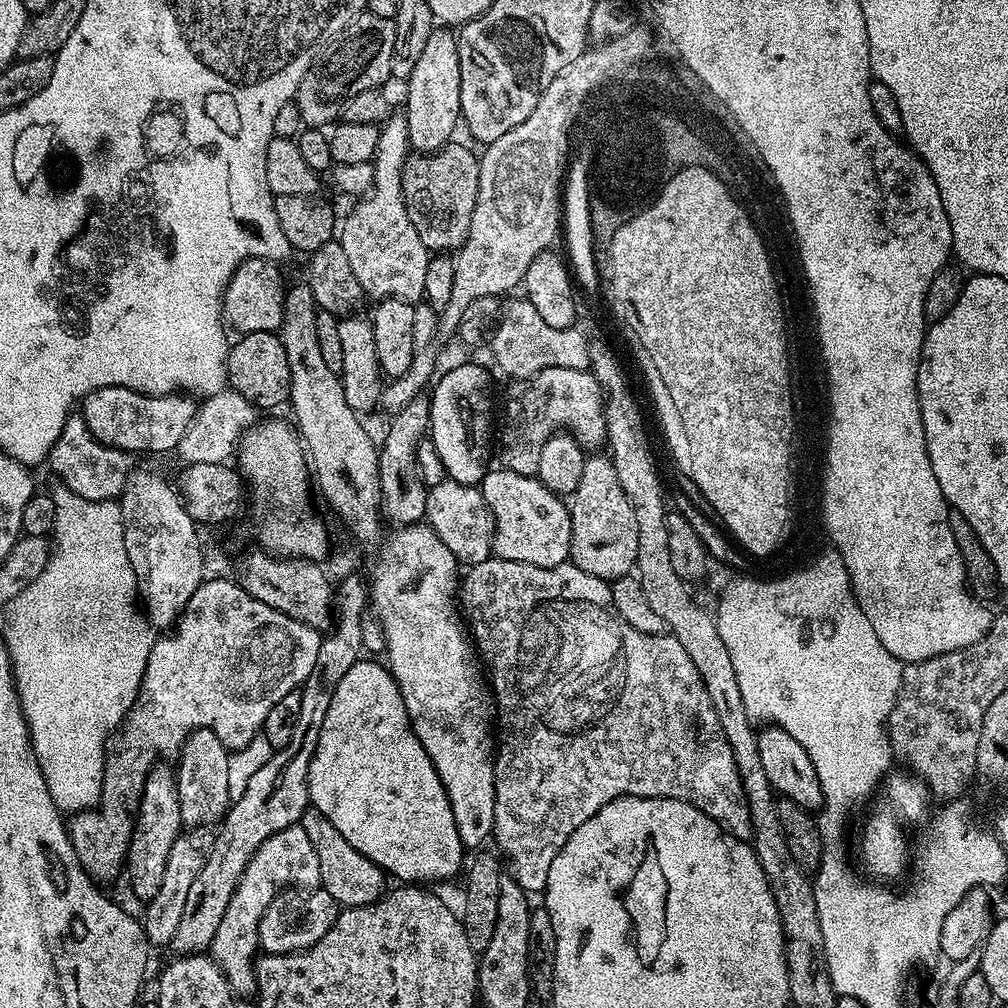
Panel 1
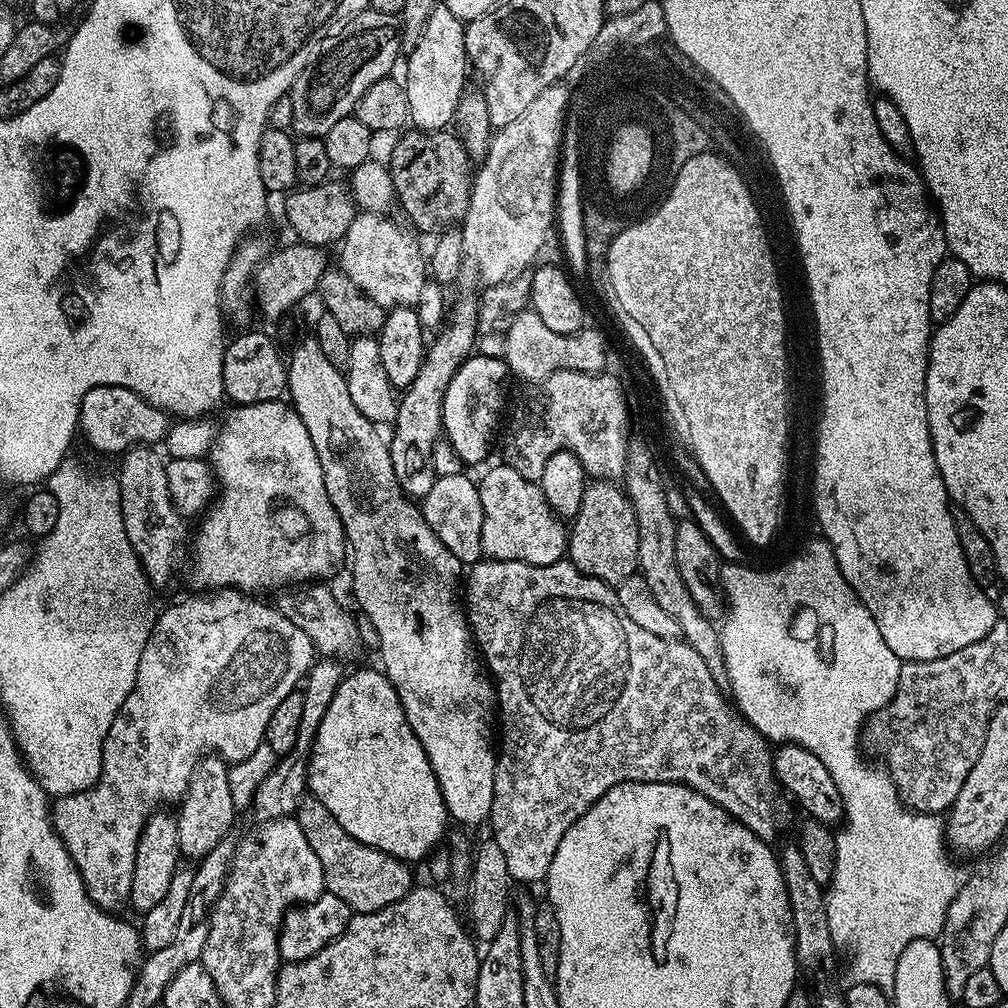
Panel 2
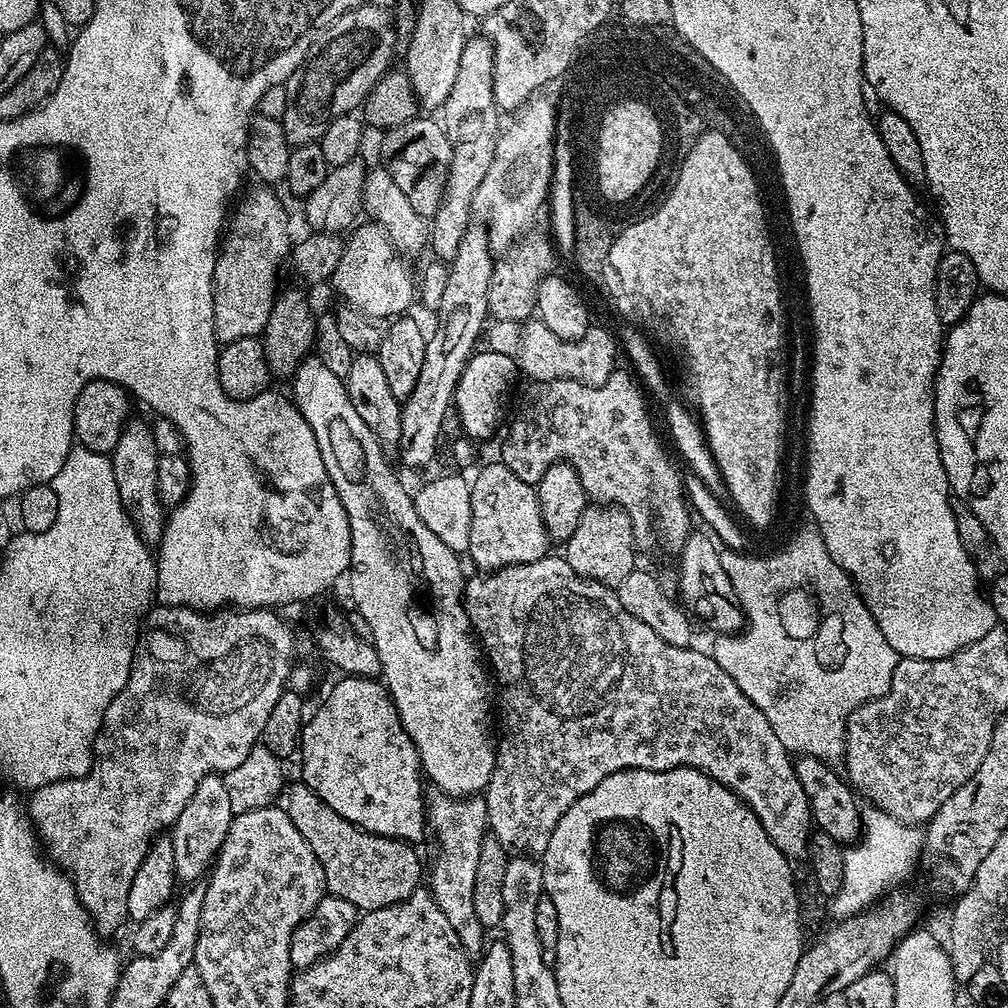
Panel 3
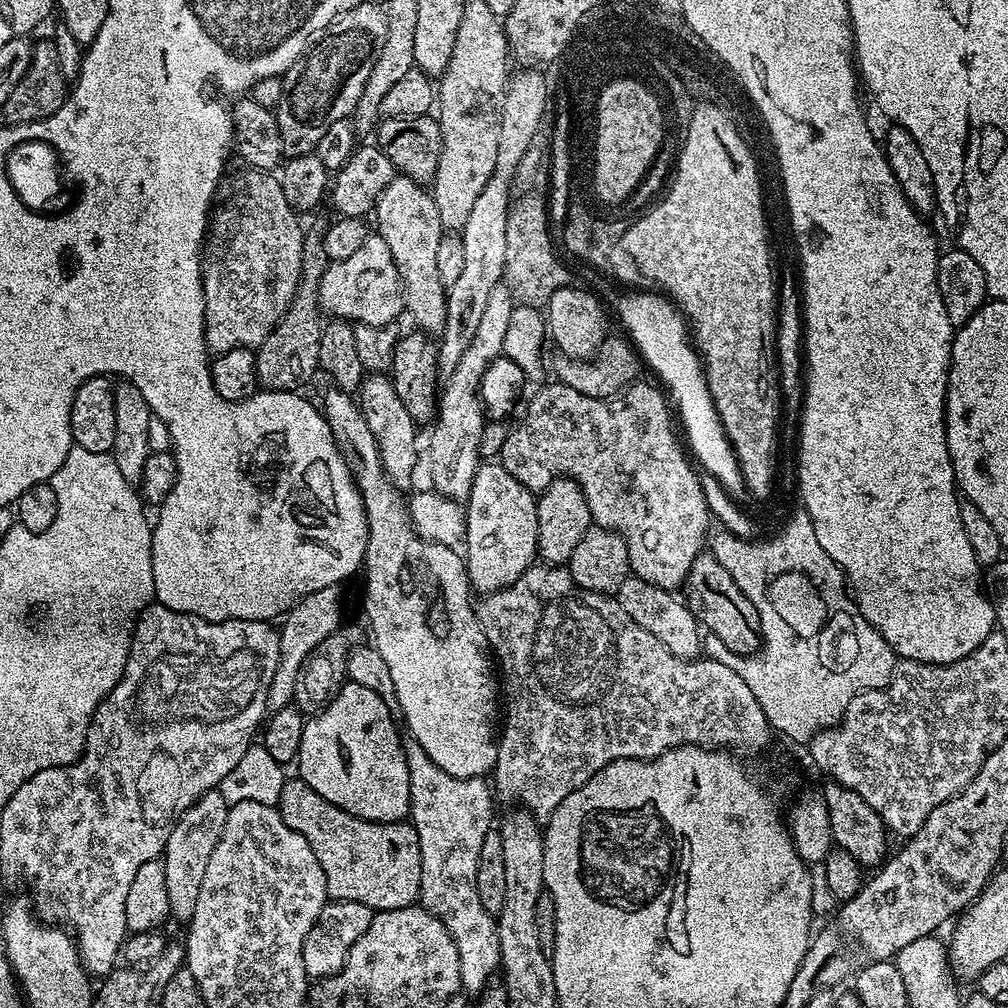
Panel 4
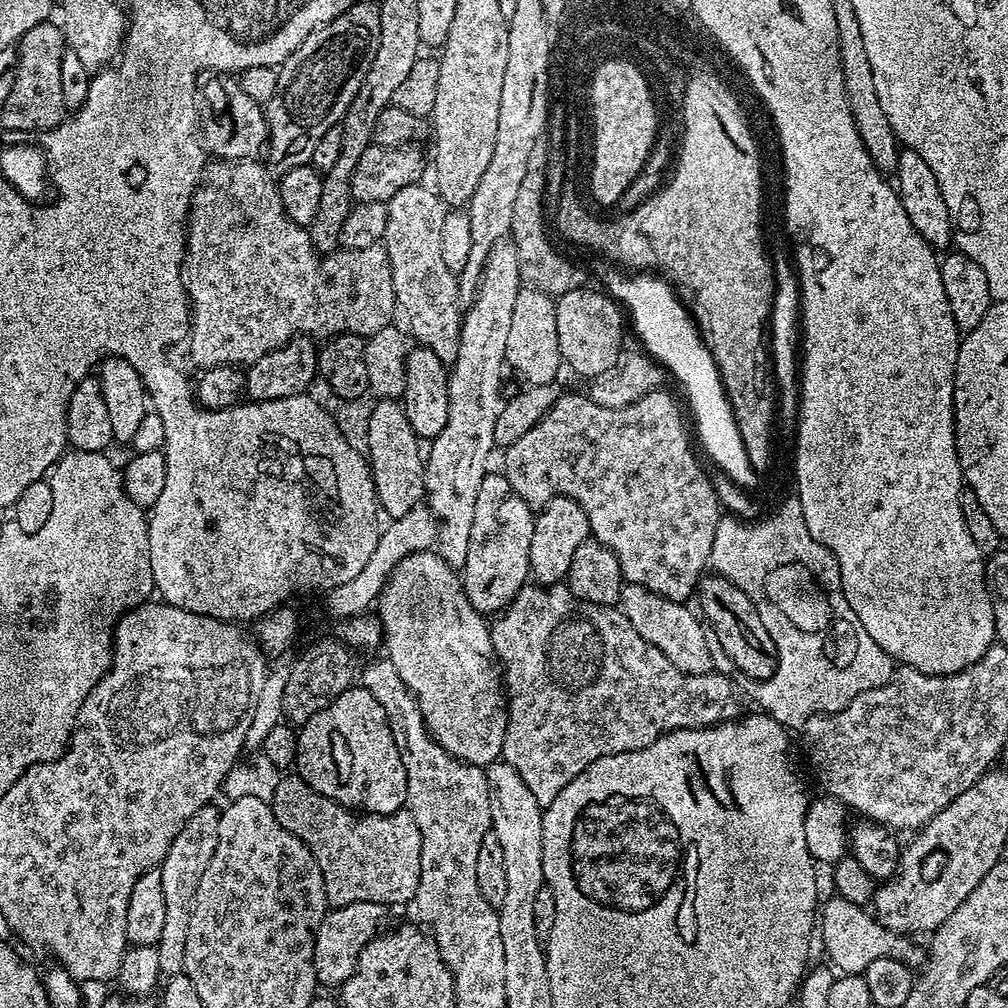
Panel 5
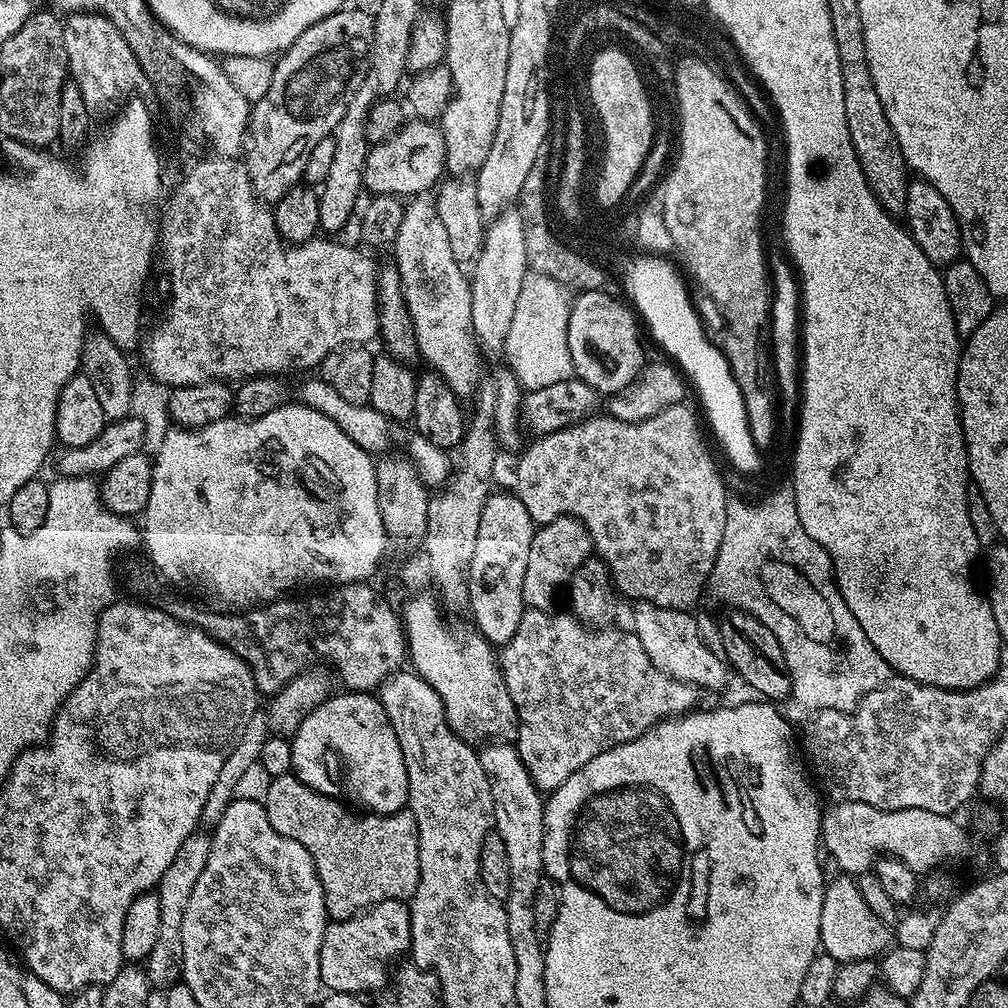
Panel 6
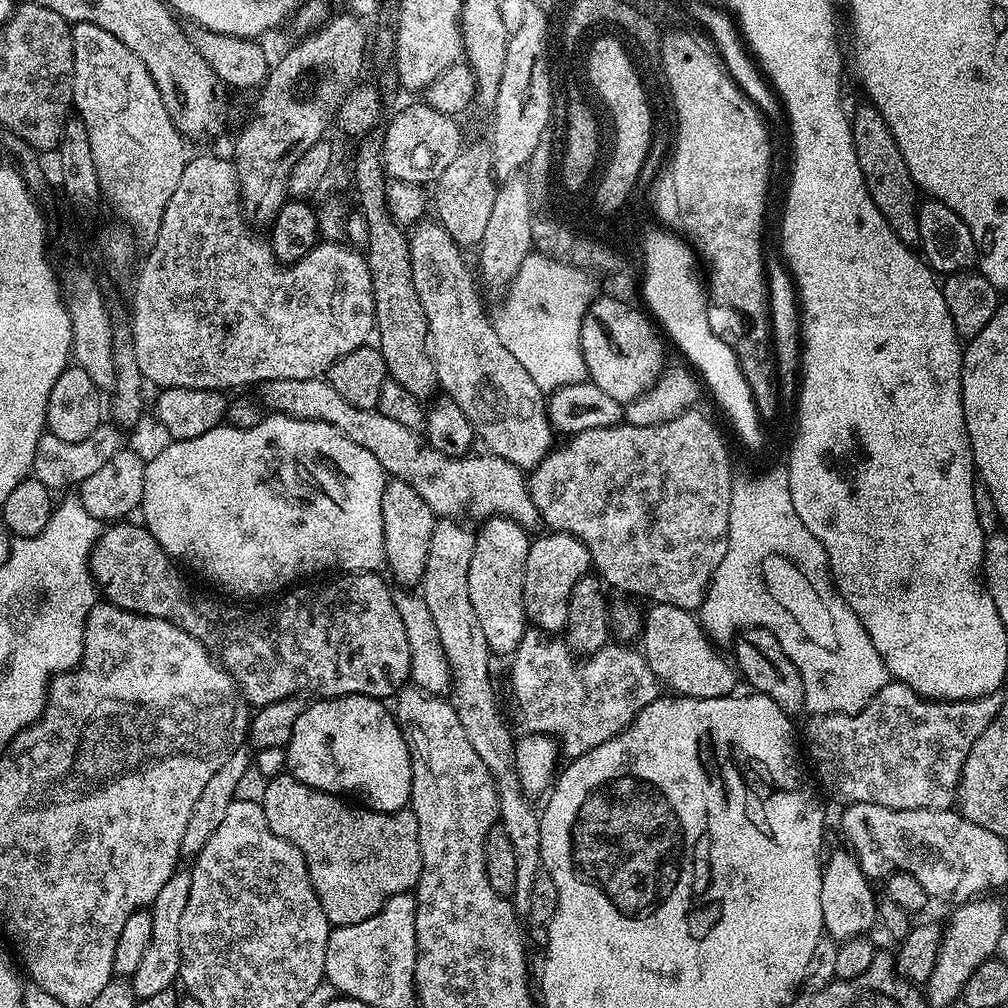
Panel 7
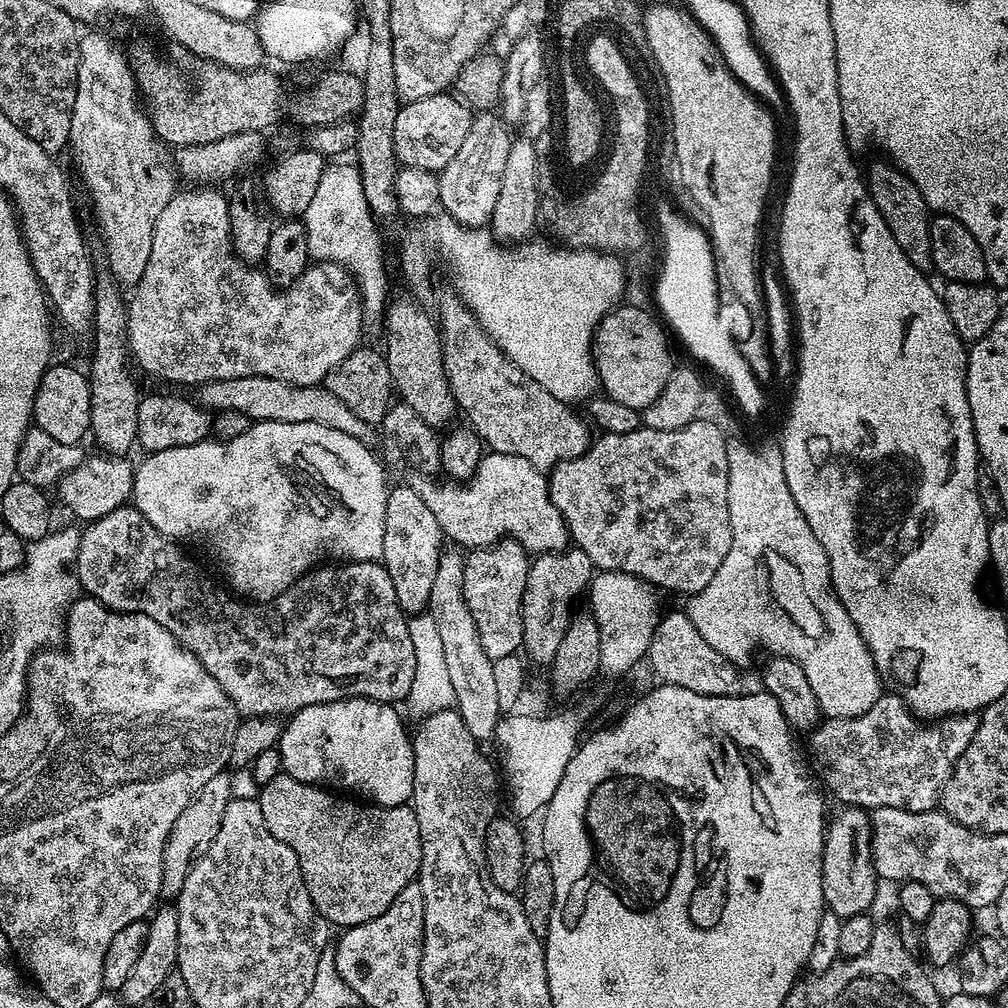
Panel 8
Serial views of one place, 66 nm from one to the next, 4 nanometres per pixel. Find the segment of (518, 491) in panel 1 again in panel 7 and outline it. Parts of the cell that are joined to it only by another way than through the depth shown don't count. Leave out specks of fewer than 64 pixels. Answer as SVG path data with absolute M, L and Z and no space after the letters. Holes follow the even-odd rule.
M490 516L476 532L474 558L470 558L470 603L478 614L478 623L486 633L493 653L511 654L522 642L530 621L524 612L524 575L529 533L508 516Z

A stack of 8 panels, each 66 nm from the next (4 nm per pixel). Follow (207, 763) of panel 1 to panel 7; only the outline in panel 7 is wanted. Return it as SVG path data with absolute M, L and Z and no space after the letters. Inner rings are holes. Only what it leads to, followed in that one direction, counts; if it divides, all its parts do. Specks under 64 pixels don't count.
M177 870L170 878L170 882L166 882L166 886L162 886L158 898L154 898L154 902L150 905L154 922L154 927L150 930L150 946L146 946L146 954L142 954L142 963L138 965L138 970L134 970L134 974L130 978L132 992L140 1000L169 991L173 987L172 983L177 983L180 975L180 959L182 958L182 914L186 910L186 902L190 898L191 881L191 871Z

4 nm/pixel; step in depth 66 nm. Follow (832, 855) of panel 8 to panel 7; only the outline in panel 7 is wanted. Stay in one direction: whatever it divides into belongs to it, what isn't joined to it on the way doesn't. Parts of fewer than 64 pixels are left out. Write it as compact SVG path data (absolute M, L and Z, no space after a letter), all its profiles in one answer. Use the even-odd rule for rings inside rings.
M851 851L836 852L832 857L827 857L823 865L824 877L822 878L822 918L824 919L825 933L837 942L852 940L855 936L863 936L871 933L872 927L878 924L878 896L871 892L874 888L873 881L862 870L862 866L856 861Z

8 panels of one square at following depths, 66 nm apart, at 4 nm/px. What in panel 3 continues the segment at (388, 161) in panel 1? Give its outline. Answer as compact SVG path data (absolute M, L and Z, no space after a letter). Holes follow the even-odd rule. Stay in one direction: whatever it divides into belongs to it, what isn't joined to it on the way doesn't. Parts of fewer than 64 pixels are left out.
M375 222L367 223L361 223L347 237L344 253L330 281L331 287L336 287L336 292L344 299L341 301L345 305L357 308L377 322L403 317L407 313L404 311L411 306L412 299L417 299L417 281L412 281L412 272L404 265L405 257L396 251L388 233Z

